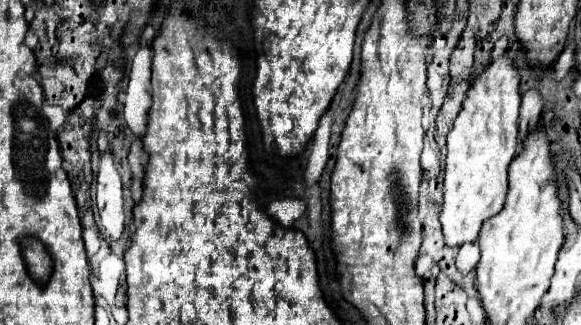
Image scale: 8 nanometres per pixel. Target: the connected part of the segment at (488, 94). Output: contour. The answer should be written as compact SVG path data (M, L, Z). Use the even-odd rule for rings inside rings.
M503 52L491 60L471 82L463 106L447 134L447 158L443 178L441 226L447 246L461 246L479 236L481 224L501 212L507 198L507 166L517 150L517 120L521 106L521 76L515 60Z

